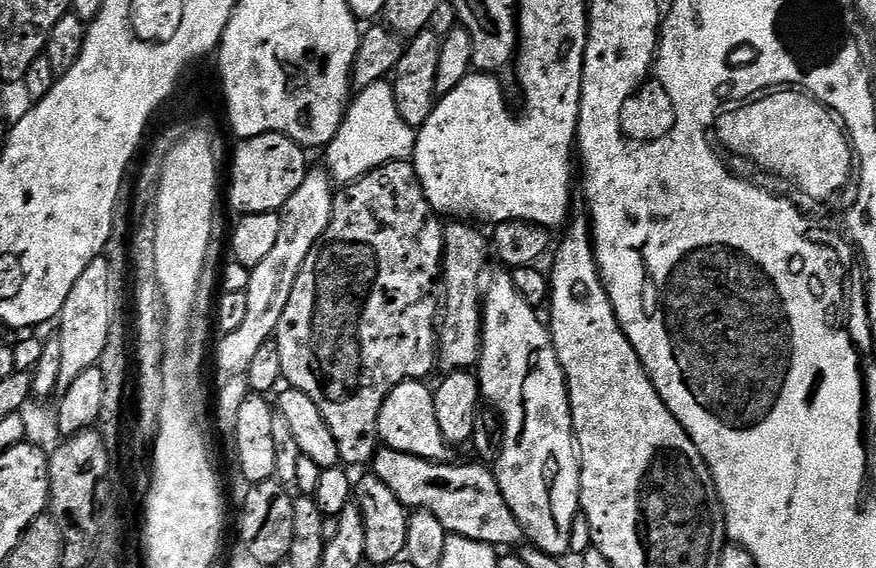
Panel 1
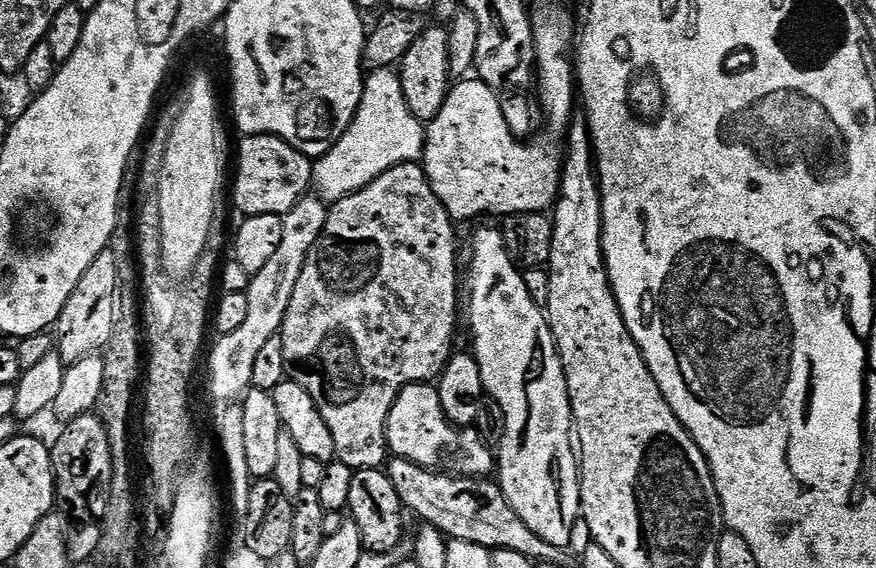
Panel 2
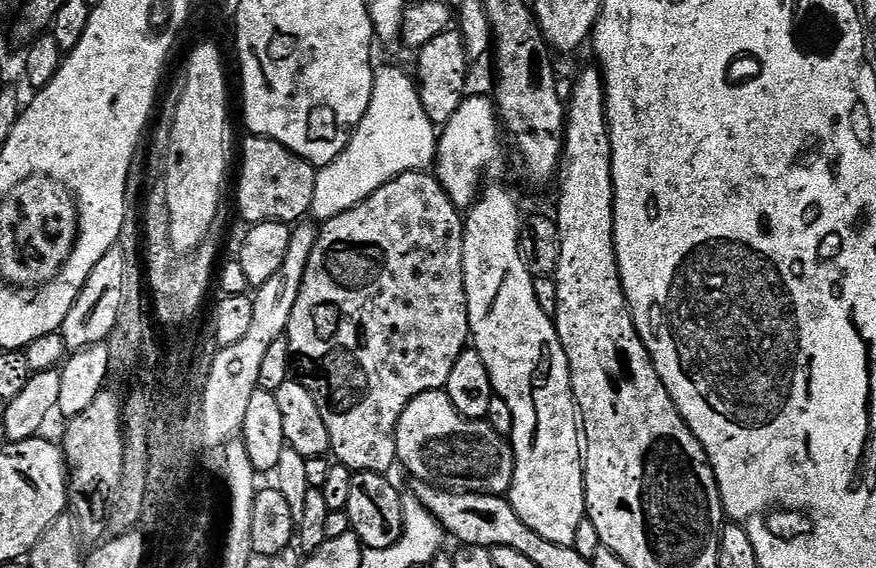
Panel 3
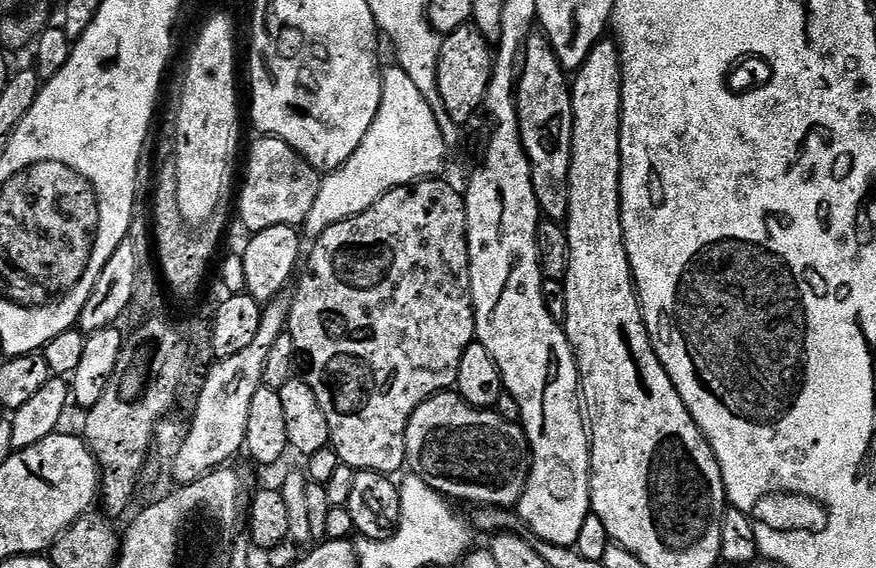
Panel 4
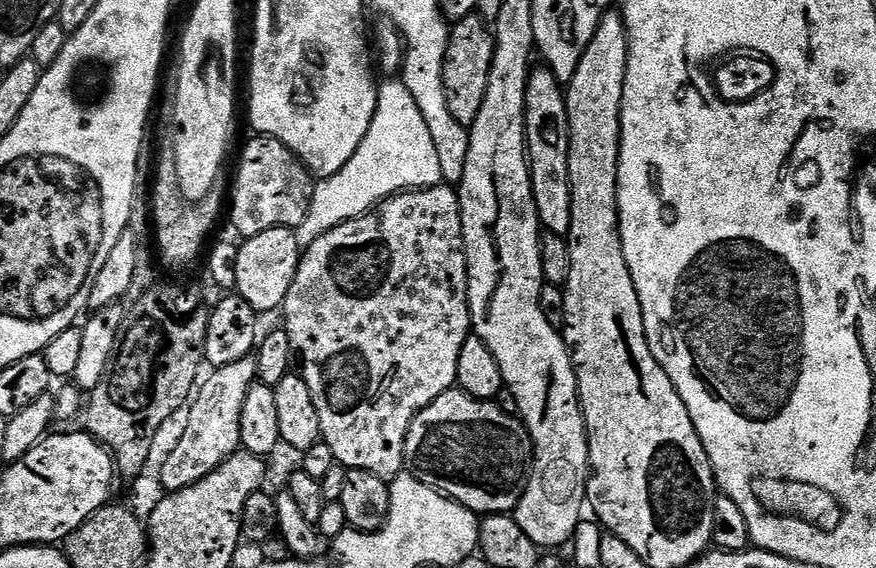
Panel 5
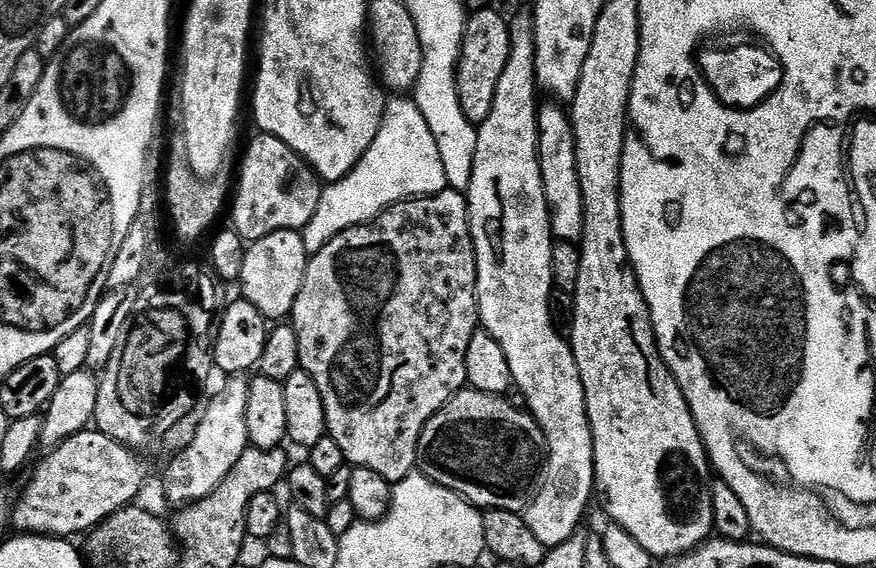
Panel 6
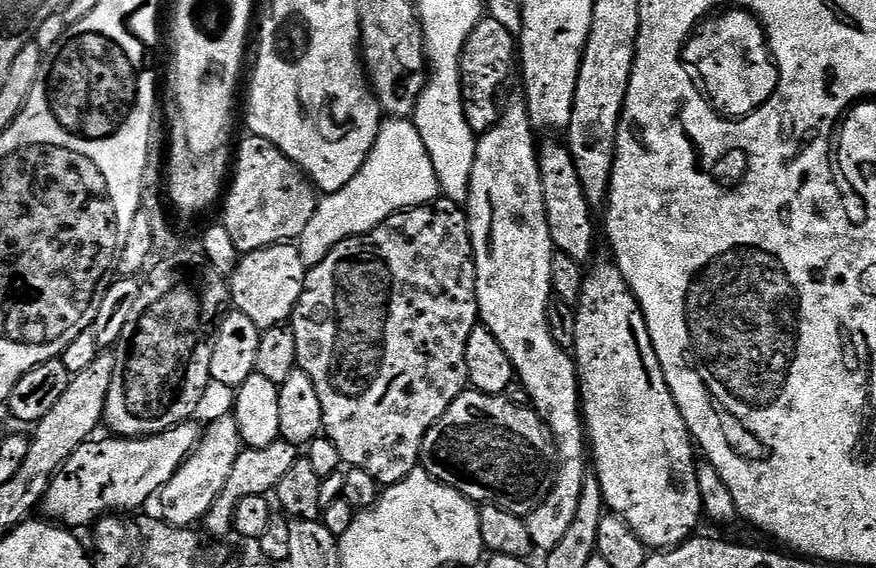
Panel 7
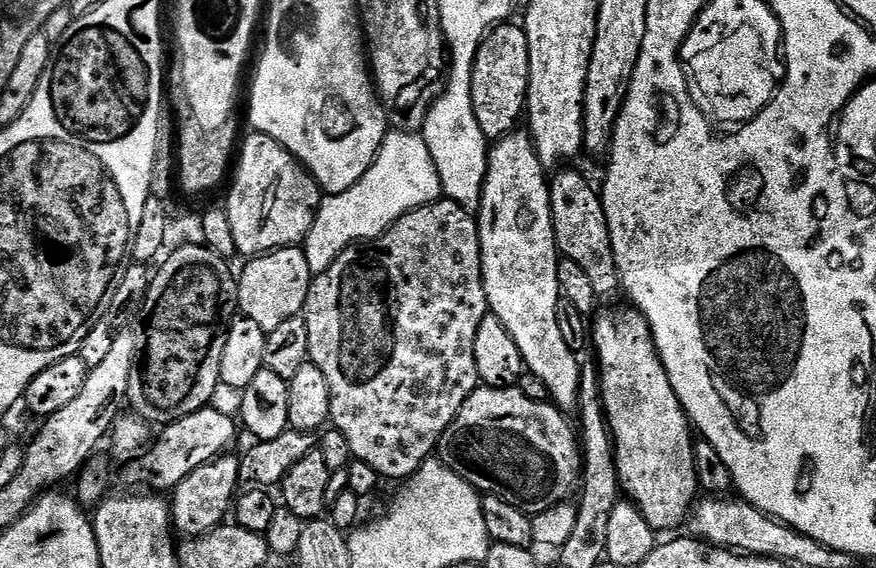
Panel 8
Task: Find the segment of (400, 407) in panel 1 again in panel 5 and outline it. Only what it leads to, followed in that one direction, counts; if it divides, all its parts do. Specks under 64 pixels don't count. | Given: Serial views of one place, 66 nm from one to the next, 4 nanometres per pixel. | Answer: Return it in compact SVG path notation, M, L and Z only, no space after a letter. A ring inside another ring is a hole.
M452 387L449 392L443 392L430 406L426 406L414 418L410 430L406 434L406 446L404 447L404 463L407 471L412 473L414 478L418 478L426 486L438 490L449 500L456 500L462 506L466 506L471 512L477 514L512 514L516 507L520 505L520 499L524 496L524 491L528 489L528 478L534 463L534 449L532 439L528 437L528 430L524 426L524 421L510 413L504 413L496 402L490 400L479 400L470 394L460 391L459 387Z

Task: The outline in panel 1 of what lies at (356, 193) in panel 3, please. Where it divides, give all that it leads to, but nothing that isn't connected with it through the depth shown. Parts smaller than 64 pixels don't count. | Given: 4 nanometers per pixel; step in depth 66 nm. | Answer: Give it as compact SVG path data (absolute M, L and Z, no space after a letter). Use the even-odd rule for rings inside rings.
M382 79L351 97L342 126L338 126L338 134L334 134L323 153L323 163L337 185L352 184L384 164L395 160L411 161L412 152L416 149L416 134L417 129L411 128L398 112L391 83Z

